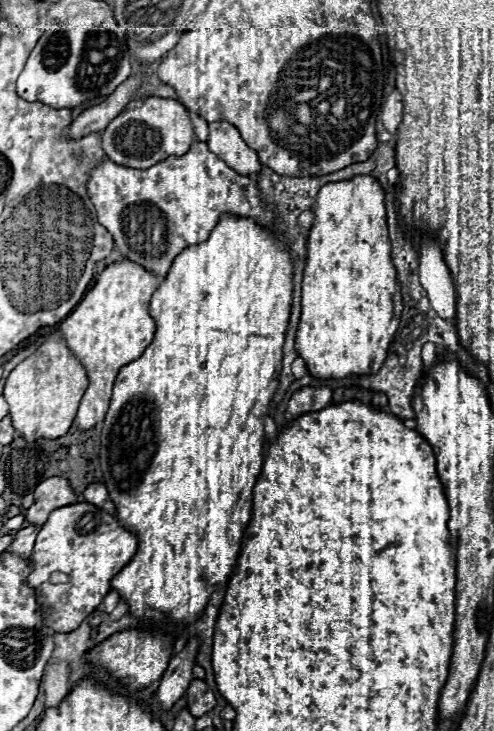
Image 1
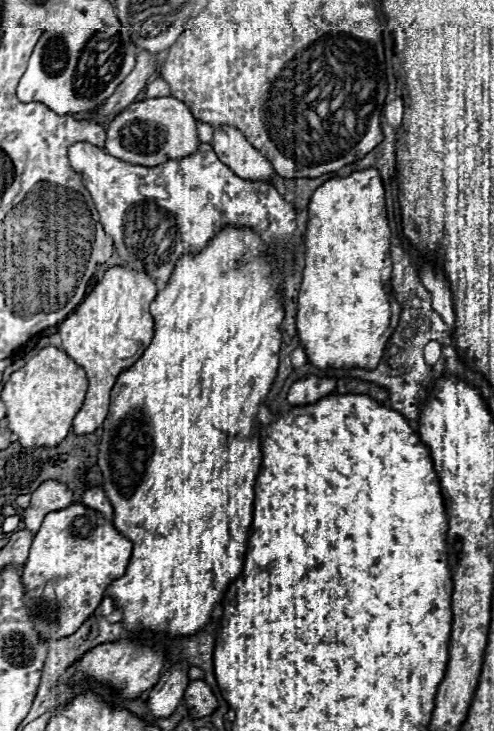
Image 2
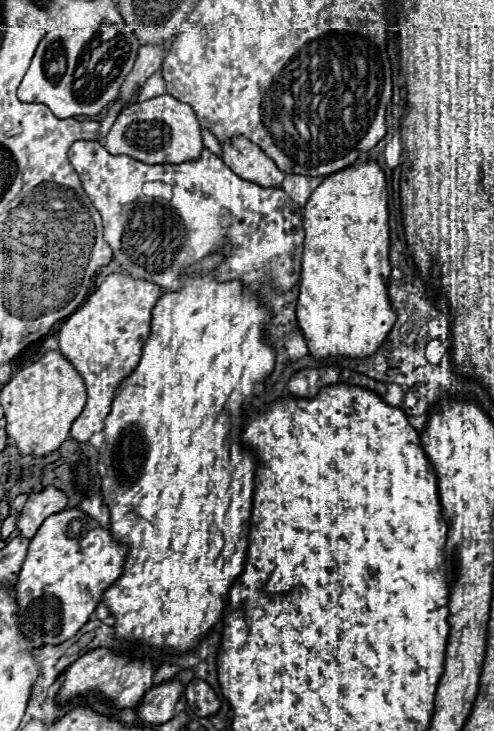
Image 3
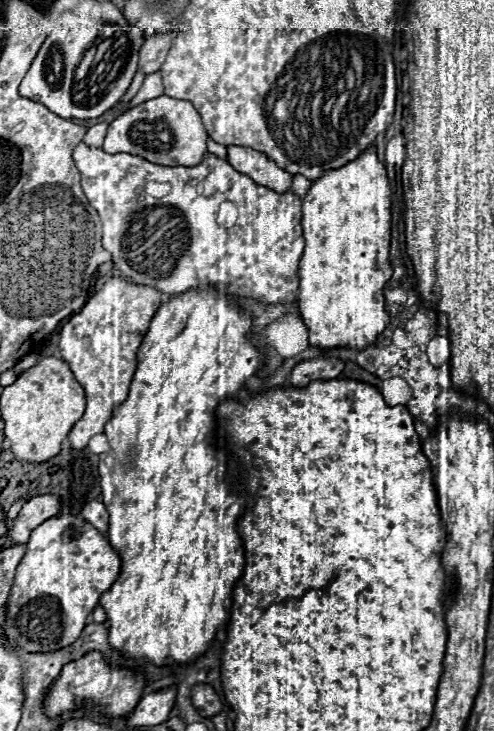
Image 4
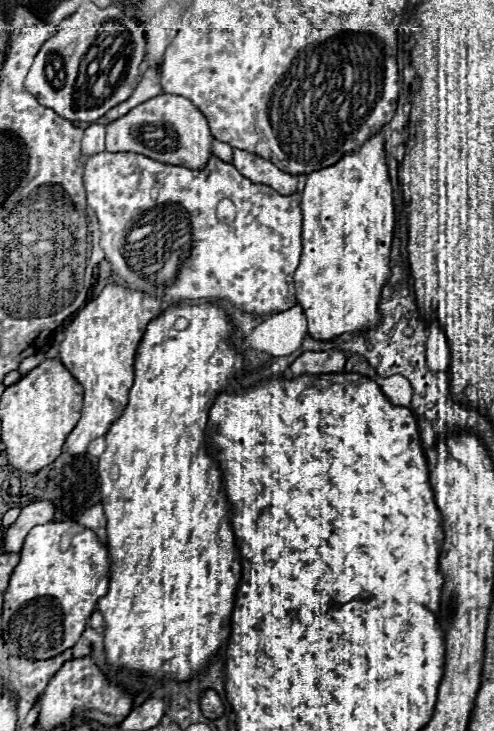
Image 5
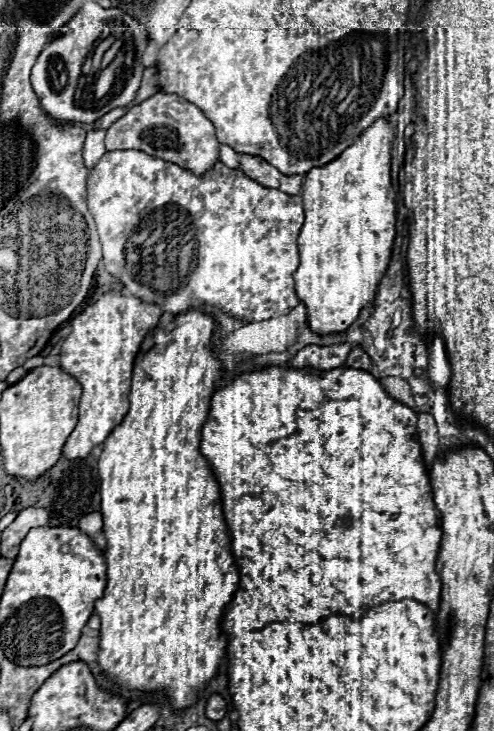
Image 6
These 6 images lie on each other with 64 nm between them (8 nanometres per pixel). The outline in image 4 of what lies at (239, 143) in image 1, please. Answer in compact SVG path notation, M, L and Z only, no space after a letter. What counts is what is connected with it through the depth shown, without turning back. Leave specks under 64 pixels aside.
M228 146L226 160L236 172L252 178L256 184L276 192L288 192L292 174L278 168L276 162L262 152L248 146Z

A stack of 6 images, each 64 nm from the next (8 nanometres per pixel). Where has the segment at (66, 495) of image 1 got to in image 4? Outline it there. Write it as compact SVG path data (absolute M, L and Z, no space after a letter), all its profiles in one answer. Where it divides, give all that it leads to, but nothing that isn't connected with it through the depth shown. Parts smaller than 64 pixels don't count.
M42 494L42 496L32 496L26 500L24 508L20 510L18 518L10 526L10 540L12 544L24 544L30 538L30 532L46 522L48 518L54 518L62 508L62 500L52 494Z

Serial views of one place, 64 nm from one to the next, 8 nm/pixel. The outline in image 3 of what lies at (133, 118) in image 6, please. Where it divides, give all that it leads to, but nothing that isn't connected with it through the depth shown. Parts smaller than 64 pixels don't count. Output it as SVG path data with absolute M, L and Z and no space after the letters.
M162 94L124 108L110 128L104 140L104 148L112 154L144 160L144 164L182 164L198 158L204 144L194 110L188 104L172 98L170 94Z

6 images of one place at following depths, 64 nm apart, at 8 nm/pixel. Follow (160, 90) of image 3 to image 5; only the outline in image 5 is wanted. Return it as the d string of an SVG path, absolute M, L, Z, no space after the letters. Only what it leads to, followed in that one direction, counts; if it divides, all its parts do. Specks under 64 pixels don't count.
M146 70L144 78L142 78L140 86L134 90L134 94L132 94L126 102L122 102L122 104L114 106L114 108L106 114L106 118L108 118L110 122L112 122L112 120L118 120L120 116L124 116L124 114L126 114L126 112L130 112L132 108L140 106L142 102L146 102L146 100L150 100L150 98L158 96L160 92L162 92L162 86L160 86L158 70Z

